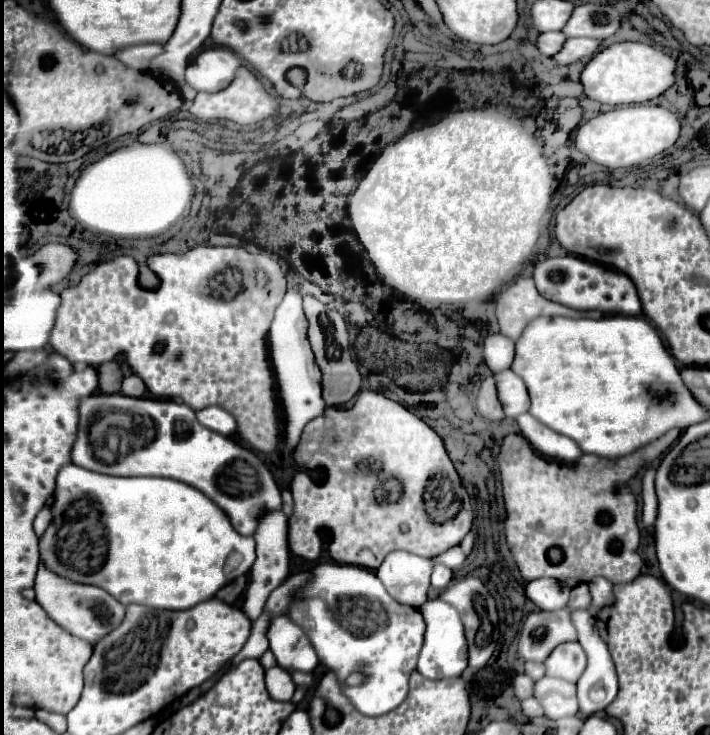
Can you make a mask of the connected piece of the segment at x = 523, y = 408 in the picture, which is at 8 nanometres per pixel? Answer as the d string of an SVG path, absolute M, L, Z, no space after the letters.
M500 371L494 373L496 379L496 391L500 395L500 403L504 407L504 415L510 419L516 419L518 415L526 413L530 409L530 399L524 381L514 371Z

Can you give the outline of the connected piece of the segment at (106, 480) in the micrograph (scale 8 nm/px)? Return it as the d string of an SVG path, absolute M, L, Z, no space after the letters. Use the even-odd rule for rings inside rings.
M68 463L58 471L56 477L52 515L52 523L40 537L42 563L46 567L50 563L52 573L60 577L72 579L76 583L96 585L108 591L122 605L138 603L158 609L190 609L206 599L212 599L220 587L248 573L256 559L254 537L242 537L240 533L236 533L224 511L220 511L220 507L216 507L206 495L190 485L184 485L182 481L172 481L164 477L110 477ZM85 496L100 504L100 523L108 525L108 553L102 569L94 573L72 573L60 561L56 561L56 531L62 525L62 515L66 513L66 509Z

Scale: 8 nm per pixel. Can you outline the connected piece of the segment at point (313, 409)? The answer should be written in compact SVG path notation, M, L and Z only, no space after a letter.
M288 291L284 301L276 309L274 321L268 331L270 355L272 355L274 371L278 377L280 397L282 397L284 415L286 415L286 437L284 437L286 449L294 449L304 425L310 419L322 415L326 409L326 403L322 399L322 387L320 387L320 369L314 361L314 353L310 349L306 329L308 329L308 323L302 311L302 297L298 291Z

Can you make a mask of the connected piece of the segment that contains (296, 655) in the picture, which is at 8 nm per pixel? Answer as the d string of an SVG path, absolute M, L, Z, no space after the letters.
M280 615L272 621L268 629L270 649L280 667L288 671L314 671L318 657L308 643L304 631L296 627L286 615Z

